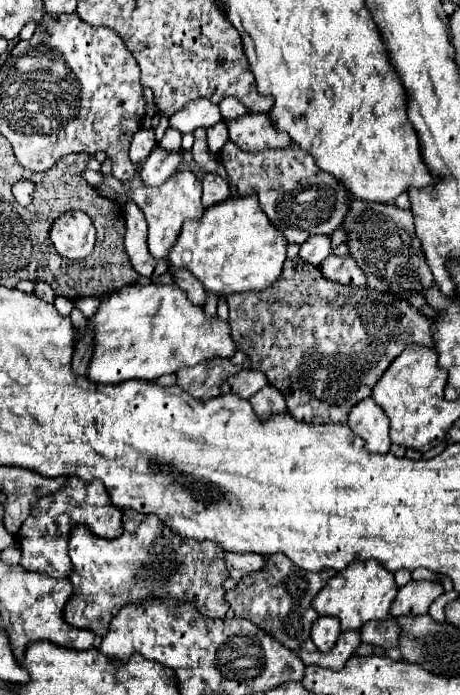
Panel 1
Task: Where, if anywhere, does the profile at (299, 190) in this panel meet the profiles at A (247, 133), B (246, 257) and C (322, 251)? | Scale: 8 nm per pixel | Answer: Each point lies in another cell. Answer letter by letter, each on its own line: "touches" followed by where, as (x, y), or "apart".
A: touches (258, 150)
B: touches (266, 215)
C: touches (314, 234)

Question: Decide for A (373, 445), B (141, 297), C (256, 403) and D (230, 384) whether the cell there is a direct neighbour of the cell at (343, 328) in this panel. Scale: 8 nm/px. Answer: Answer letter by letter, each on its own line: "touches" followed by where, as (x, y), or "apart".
A: touches (358, 401)
B: touches (232, 335)
C: touches (280, 393)
D: touches (261, 372)

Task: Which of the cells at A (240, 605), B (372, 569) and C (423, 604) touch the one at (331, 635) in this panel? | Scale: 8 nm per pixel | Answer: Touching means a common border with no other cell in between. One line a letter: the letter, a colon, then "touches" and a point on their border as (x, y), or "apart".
A: touches (312, 626)
B: touches (334, 617)
C: apart

